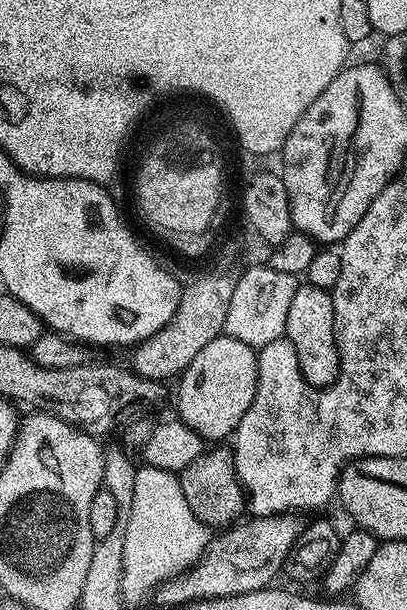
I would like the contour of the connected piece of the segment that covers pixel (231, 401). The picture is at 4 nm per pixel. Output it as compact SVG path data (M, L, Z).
M228 334L210 340L194 360L179 375L180 387L176 390L176 410L179 421L188 425L198 436L209 443L231 439L242 416L254 400L258 384L257 351L242 340L234 340Z

